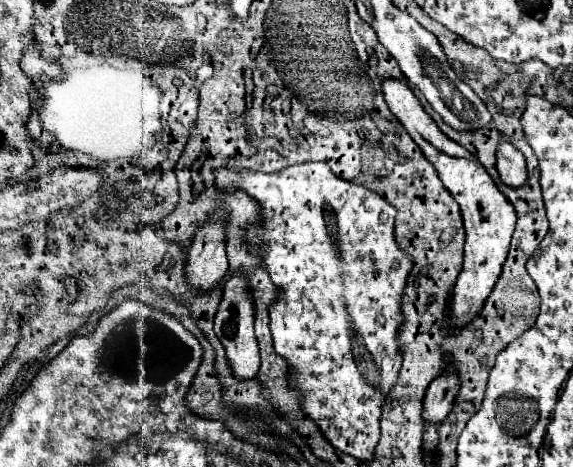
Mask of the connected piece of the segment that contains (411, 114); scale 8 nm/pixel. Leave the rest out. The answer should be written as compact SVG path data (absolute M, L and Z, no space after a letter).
M385 79L381 85L381 91L383 91L383 97L391 113L399 119L399 123L407 129L413 141L421 147L425 157L435 165L443 185L455 197L463 213L463 223L467 231L465 261L463 261L463 271L457 277L457 283L453 287L453 295L449 301L449 317L451 317L451 327L453 327L451 333L455 335L459 333L463 325L467 325L471 319L479 315L485 299L489 297L495 281L499 279L501 267L507 259L509 243L515 231L517 215L515 215L511 201L499 191L495 181L489 177L487 169L465 147L451 141L445 133L439 131L435 121L425 113L421 101L413 95L411 87L405 81Z

